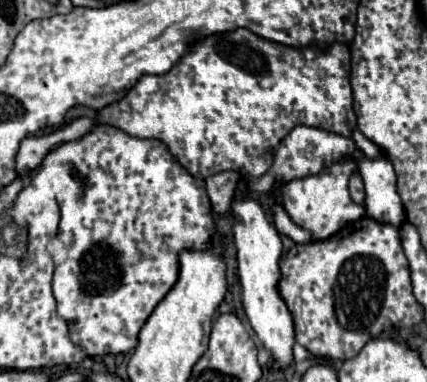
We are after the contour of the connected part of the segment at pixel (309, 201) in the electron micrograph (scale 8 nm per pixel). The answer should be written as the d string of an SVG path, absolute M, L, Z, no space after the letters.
M345 160L345 162L333 164L321 174L307 176L307 178L285 184L281 190L281 202L283 202L285 212L297 226L307 228L313 234L313 240L325 240L333 236L349 222L355 222L361 216L365 216L365 208L351 200L349 188L347 188L349 176L355 172L357 172L357 164L353 160Z

